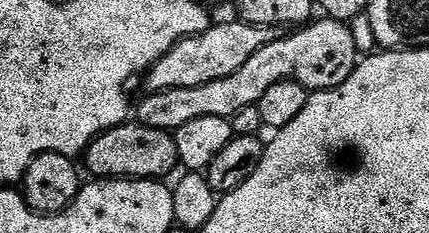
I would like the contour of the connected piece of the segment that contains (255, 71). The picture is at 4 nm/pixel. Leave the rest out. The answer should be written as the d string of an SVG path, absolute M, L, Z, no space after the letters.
M334 19L322 20L312 20L304 26L288 32L281 39L261 47L261 51L257 51L257 55L253 55L253 59L249 59L249 63L245 63L245 67L241 67L241 71L233 71L233 75L229 75L229 79L217 79L213 83L205 83L201 87L177 87L176 89L166 89L160 93L148 92L147 98L137 105L137 113L139 109L138 124L147 125L151 129L174 131L185 127L185 123L189 123L189 119L201 119L201 115L217 115L229 119L233 115L237 115L237 111L241 111L241 107L258 105L261 95L265 95L265 91L269 91L269 87L282 81L296 81L297 84L304 85L309 91L336 89L338 85L345 83L345 79L349 79L349 75L353 75L355 66L361 60L361 54L357 43L353 43L353 31L350 24Z

